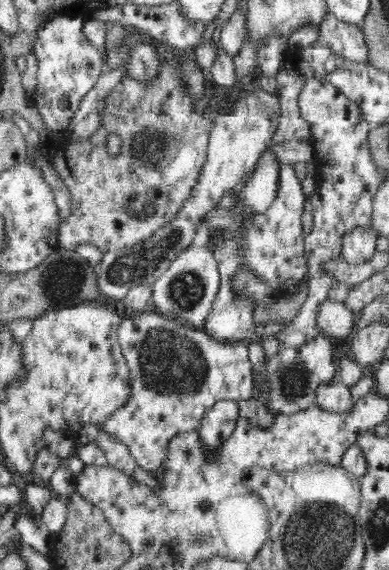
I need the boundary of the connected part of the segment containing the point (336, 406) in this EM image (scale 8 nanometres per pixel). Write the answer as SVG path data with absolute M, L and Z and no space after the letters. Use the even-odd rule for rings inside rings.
M333 378L318 384L318 388L314 392L314 400L312 400L312 404L318 405L322 410L332 412L346 412L354 406L354 403L349 393L349 387L342 381Z

